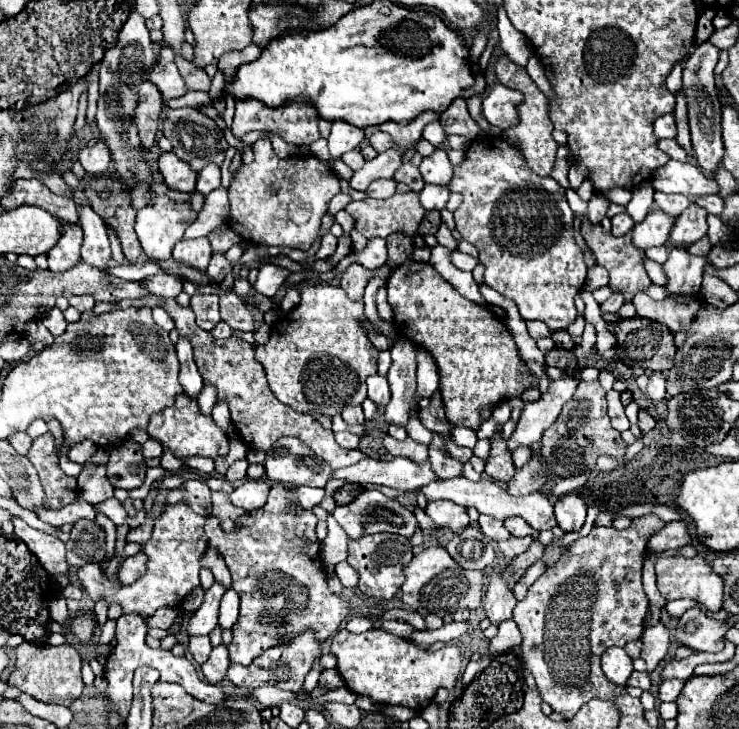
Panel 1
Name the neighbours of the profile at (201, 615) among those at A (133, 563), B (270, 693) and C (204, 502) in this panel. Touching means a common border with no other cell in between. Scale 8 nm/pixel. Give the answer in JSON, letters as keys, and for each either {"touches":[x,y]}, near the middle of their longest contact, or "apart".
{"A":"apart","B":"apart","C":"apart"}

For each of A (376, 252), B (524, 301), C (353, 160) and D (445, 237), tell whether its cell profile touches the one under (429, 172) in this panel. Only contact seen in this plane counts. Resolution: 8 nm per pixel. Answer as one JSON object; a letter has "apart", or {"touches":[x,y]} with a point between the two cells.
{"A":"apart","B":{"touches":[452,176]},"C":"apart","D":"apart"}

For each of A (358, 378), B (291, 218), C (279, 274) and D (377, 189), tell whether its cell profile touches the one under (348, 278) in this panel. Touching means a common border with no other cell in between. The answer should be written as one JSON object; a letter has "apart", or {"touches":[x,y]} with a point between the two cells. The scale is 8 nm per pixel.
{"A":{"touches":[347,294]},"B":"apart","C":"apart","D":"apart"}

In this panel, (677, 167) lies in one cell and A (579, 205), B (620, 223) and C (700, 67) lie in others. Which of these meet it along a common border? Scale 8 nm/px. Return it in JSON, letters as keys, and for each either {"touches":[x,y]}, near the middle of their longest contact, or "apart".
{"A":"apart","B":"apart","C":{"touches":[702,170]}}

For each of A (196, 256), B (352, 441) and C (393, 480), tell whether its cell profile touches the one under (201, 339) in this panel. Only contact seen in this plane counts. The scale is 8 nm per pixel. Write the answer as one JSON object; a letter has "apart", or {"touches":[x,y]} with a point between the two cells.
{"A":"apart","B":{"touches":[340,445]},"C":{"touches":[351,464]}}

